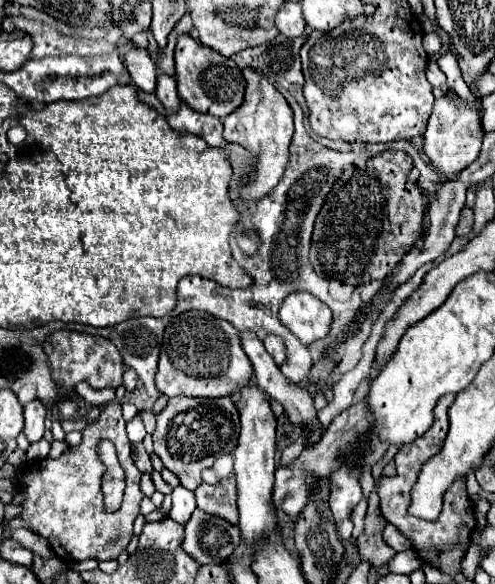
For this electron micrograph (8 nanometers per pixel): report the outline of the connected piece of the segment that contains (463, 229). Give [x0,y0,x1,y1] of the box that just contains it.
[457,207,473,237]

